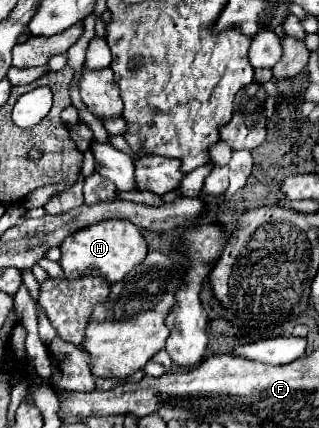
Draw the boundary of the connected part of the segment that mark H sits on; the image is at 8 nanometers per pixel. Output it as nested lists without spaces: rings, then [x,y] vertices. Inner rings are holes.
[[[104,219],[100,223],[88,225],[64,239],[60,245],[62,257],[60,257],[60,267],[64,269],[64,275],[68,279],[78,279],[82,275],[104,275],[110,283],[116,283],[124,279],[124,275],[140,265],[148,253],[148,245],[144,237],[140,235],[140,229],[126,221],[126,219]]]

